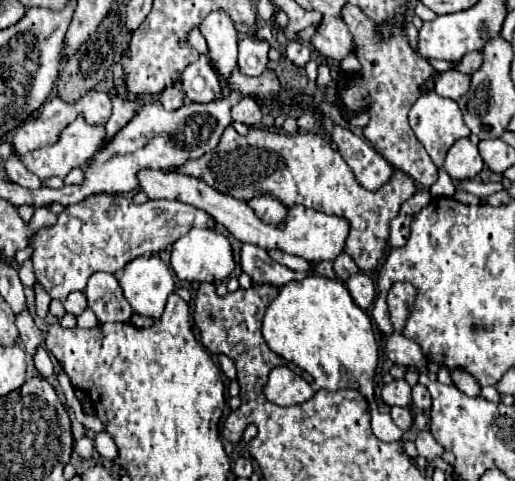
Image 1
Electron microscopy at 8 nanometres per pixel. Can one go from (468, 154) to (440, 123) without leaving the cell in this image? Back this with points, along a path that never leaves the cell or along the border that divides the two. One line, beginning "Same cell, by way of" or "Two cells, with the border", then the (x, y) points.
Two cells, with the border (455, 182), (444, 171), (444, 161), (448, 151), (452, 148), (452, 145), (456, 144), (456, 141), (469, 138)

